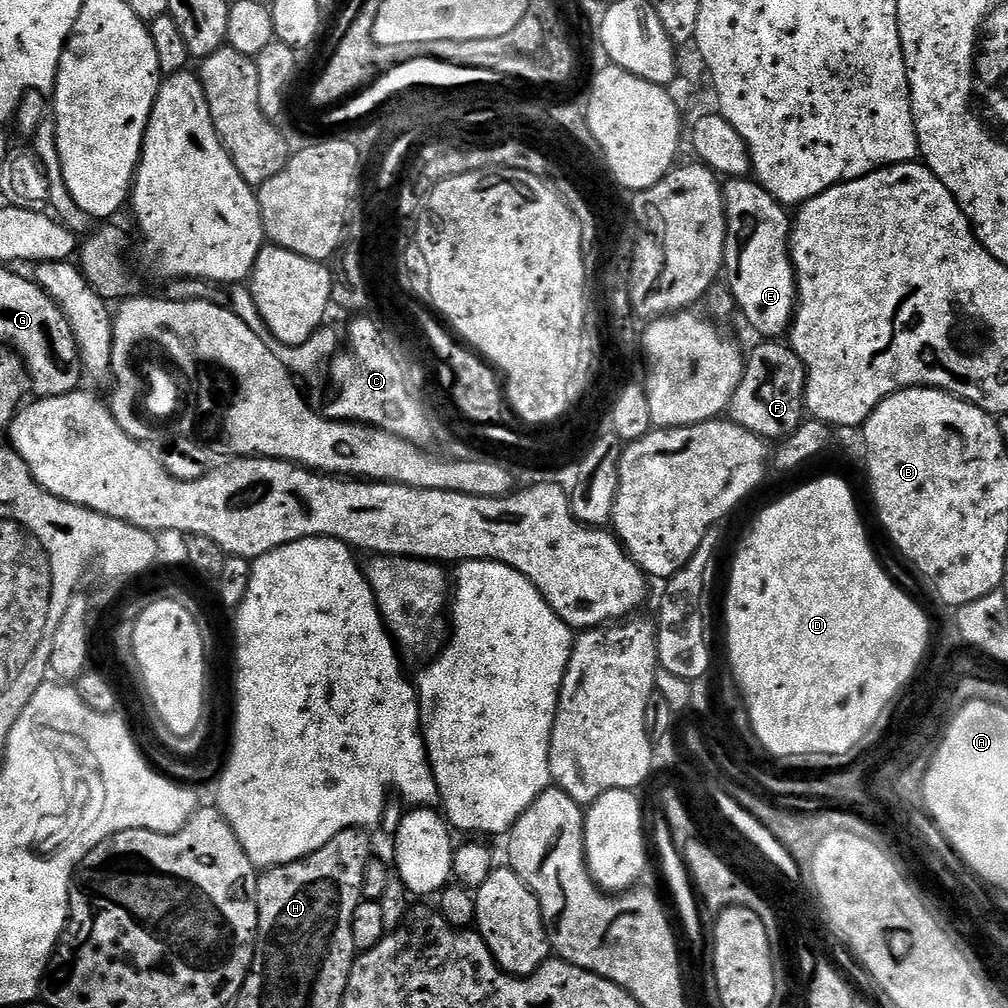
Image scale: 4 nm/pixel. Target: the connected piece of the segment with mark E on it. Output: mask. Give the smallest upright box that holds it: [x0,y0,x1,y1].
[722,178,796,338]

